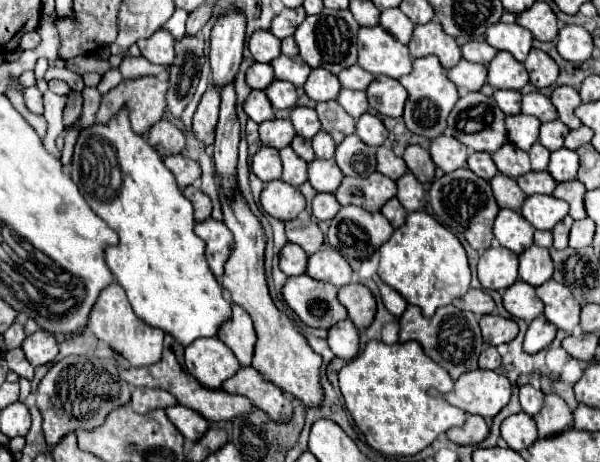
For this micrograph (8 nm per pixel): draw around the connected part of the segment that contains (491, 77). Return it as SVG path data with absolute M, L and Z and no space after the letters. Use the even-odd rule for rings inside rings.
M498 52L488 64L488 84L494 90L522 90L528 84L528 70L510 52Z

